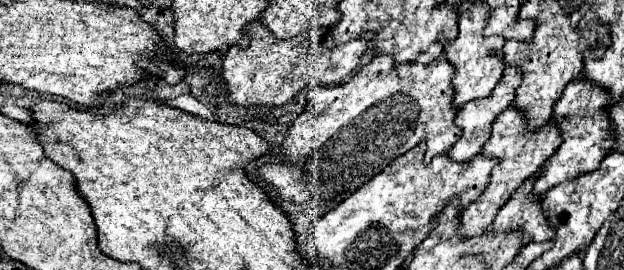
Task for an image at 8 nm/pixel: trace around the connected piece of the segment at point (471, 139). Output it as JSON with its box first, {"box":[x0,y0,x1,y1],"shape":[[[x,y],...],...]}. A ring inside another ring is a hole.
{"box":[446,66,520,162],"shape":[[[508,66],[508,70],[504,70],[500,82],[496,84],[496,88],[492,90],[492,94],[488,98],[480,98],[480,100],[472,100],[468,104],[464,104],[458,114],[456,114],[456,126],[460,126],[462,130],[462,136],[460,140],[446,152],[454,162],[466,162],[466,160],[472,160],[472,156],[476,156],[480,152],[480,148],[484,146],[486,138],[490,136],[490,128],[492,128],[492,122],[498,118],[500,112],[504,112],[512,100],[514,100],[514,92],[516,88],[520,86],[520,70],[514,68],[514,66]]]}

